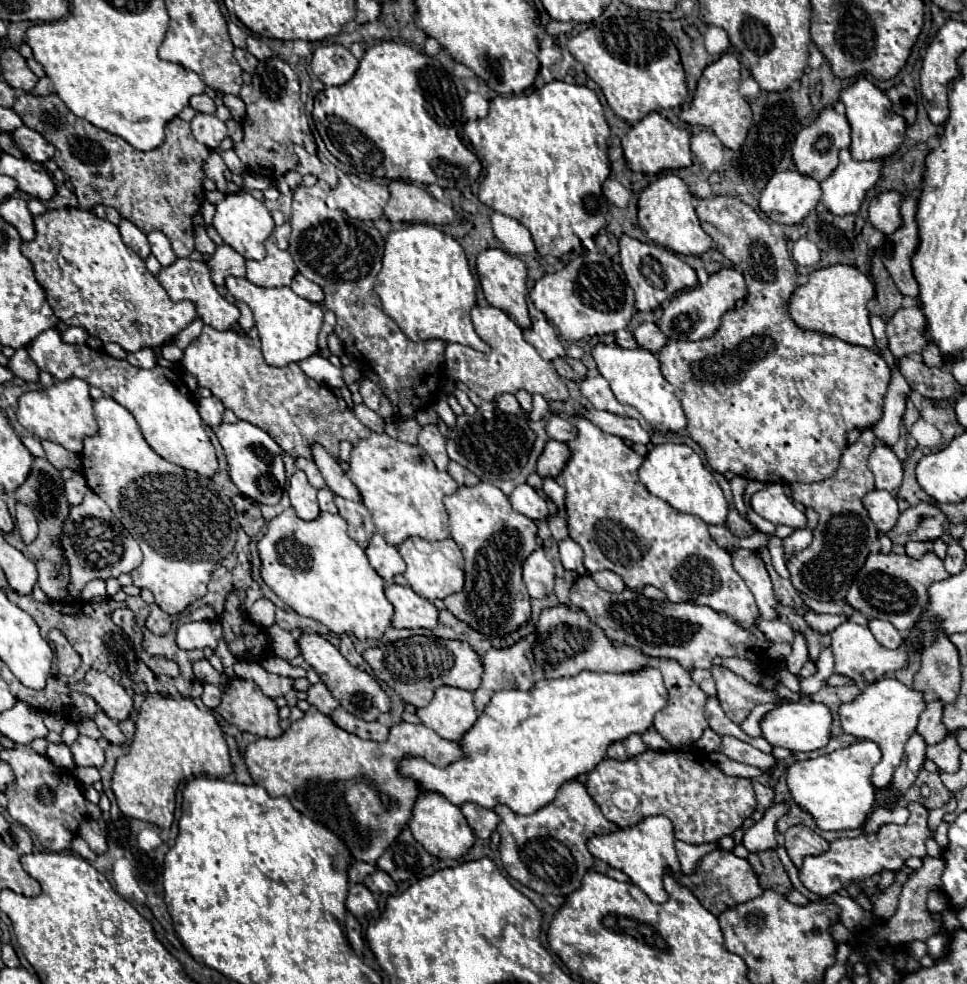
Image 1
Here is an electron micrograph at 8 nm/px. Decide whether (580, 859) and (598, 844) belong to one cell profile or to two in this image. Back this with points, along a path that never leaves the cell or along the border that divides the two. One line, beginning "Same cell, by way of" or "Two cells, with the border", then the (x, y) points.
Two cells, with the border (618, 828), (612, 833), (599, 833), (589, 837), (586, 846), (588, 852), (593, 857), (628, 875), (630, 882)

